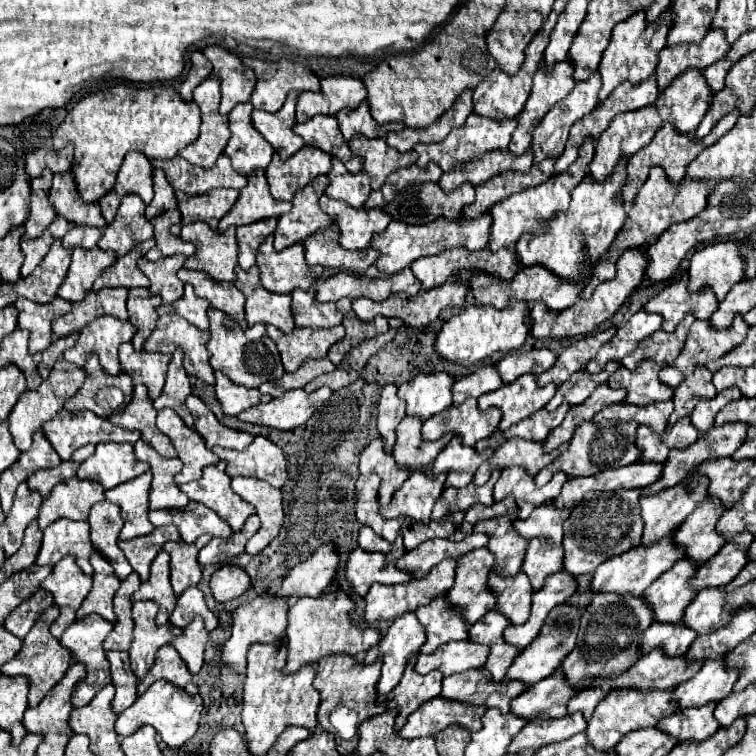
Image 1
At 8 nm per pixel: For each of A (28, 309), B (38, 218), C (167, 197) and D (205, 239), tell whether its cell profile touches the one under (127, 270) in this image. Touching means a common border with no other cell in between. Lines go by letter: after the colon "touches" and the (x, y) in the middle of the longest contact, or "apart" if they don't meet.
A: apart
B: apart
C: apart
D: apart

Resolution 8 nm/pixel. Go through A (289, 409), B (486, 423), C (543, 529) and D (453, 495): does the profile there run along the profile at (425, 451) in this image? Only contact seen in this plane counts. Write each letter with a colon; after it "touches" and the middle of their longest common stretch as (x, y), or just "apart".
A: apart
B: touches (433, 440)
C: apart
D: apart

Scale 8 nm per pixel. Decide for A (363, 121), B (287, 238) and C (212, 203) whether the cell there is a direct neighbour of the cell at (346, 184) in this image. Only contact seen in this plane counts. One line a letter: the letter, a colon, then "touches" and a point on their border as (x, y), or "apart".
A: apart
B: touches (328, 184)
C: apart

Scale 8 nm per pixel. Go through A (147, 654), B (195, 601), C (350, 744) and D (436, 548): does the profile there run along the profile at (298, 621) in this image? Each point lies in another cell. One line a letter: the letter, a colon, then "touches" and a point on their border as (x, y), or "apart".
A: apart
B: apart
C: touches (339, 653)
D: apart

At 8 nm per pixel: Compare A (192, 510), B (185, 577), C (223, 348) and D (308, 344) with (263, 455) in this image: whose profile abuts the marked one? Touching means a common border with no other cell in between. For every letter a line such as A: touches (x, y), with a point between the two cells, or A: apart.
A: apart
B: apart
C: apart
D: apart

